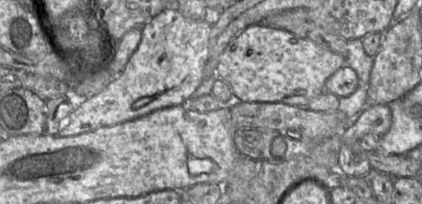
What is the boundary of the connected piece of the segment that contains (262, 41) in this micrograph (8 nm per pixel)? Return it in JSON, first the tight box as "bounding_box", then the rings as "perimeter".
{"bounding_box":[215,24,345,107],"perimeter":[[[257,24],[241,31],[229,42],[219,58],[215,73],[230,86],[234,101],[278,102],[306,107],[314,97],[325,91],[326,81],[345,64],[344,56],[310,39],[298,37],[284,29]]]}

